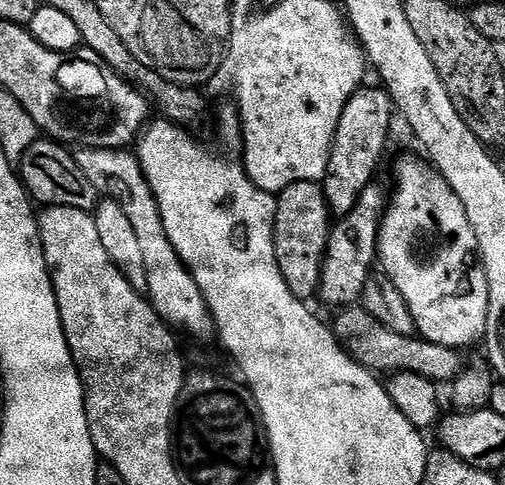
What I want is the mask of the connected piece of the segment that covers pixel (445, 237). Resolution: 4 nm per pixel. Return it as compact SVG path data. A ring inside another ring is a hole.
M406 156L394 168L395 192L392 192L392 199L387 203L386 213L382 216L377 263L394 283L396 290L404 294L404 302L408 302L408 310L412 310L414 327L421 339L440 346L466 350L469 344L477 340L479 343L486 335L488 278L482 269L472 222L468 222L464 214L460 198L456 198L452 186L448 186L437 168L425 159L422 160Z

